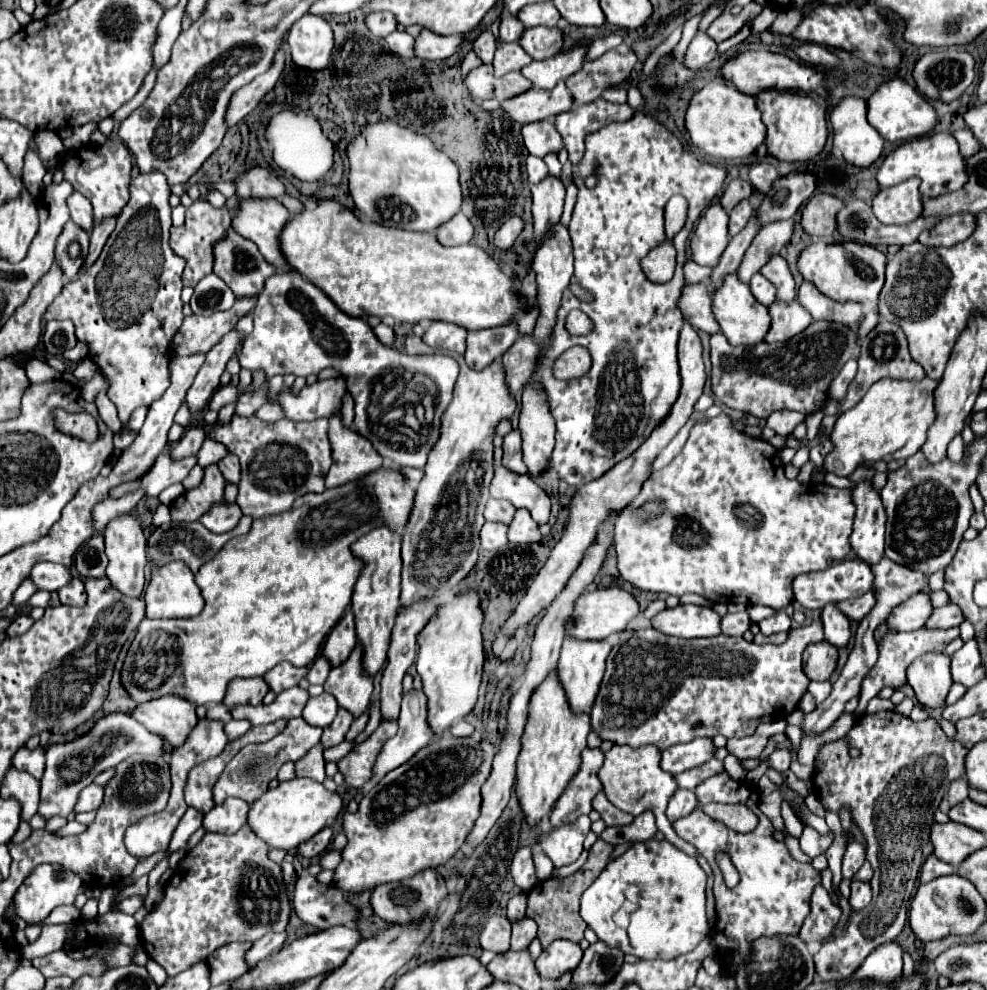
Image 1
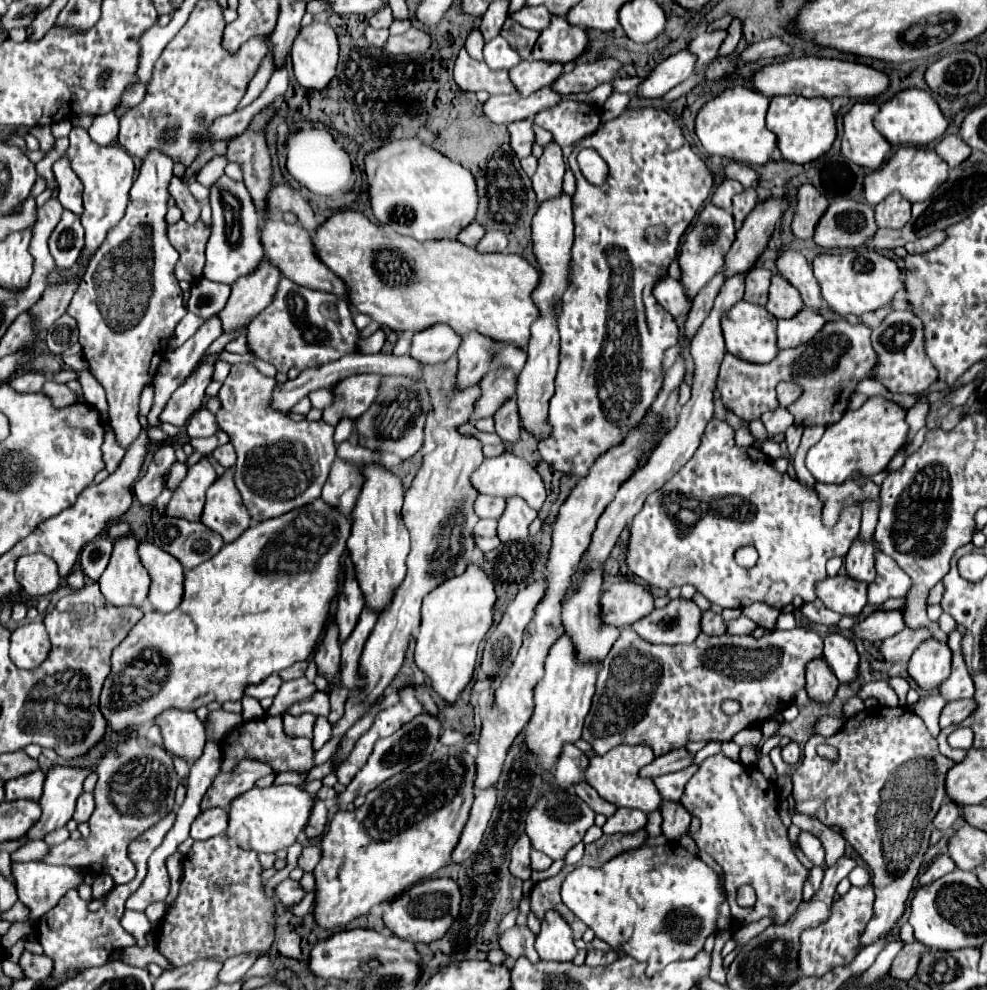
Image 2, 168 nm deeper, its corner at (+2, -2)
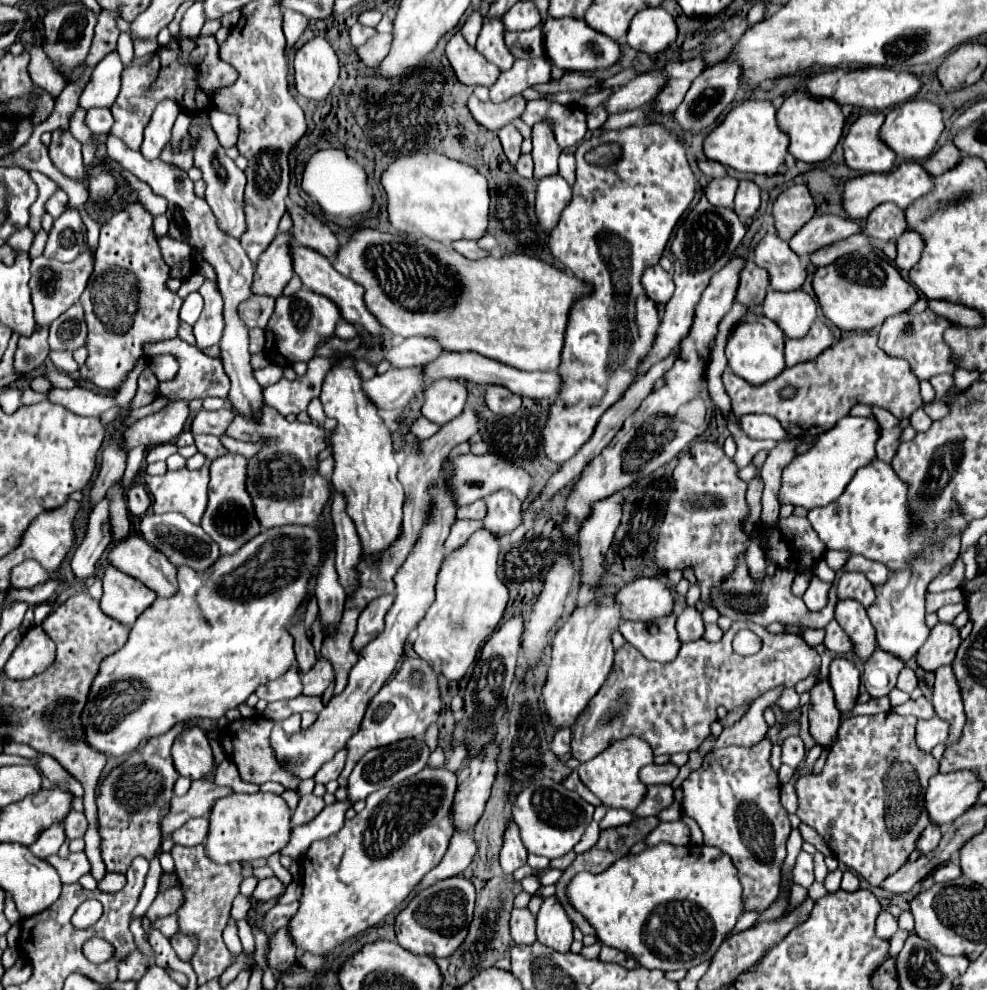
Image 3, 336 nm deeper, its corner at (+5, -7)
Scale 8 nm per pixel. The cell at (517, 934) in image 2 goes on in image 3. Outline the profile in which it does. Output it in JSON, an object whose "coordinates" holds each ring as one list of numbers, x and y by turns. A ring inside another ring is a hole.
{"coordinates":[[528,908,512,910,510,916,510,936,516,944,532,944,536,942,536,916,528,912]]}

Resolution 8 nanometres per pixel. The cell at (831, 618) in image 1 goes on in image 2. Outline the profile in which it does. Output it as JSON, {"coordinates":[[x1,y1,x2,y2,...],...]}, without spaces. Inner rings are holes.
{"coordinates":[[833,633,825,639,825,653,823,653,827,665,833,669,837,679,841,683,853,683,857,679,859,669,859,655,855,649,855,643]]}

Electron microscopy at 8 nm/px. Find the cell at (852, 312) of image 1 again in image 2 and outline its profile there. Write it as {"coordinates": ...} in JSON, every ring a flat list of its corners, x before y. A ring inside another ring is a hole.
{"coordinates":[[785,249,777,261,775,261,777,271,801,293,805,307,811,309,821,309,823,307,823,297,817,279,813,277,813,269,809,267,809,261,801,251]]}

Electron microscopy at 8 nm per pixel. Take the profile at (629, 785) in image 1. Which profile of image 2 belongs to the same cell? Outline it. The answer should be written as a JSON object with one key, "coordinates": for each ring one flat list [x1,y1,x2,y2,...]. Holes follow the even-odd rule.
{"coordinates":[[617,745,605,755,593,755,589,757,589,765,585,769,585,781,609,803,617,807,629,807,639,809,643,813,651,813,659,809,661,795,657,787,653,785,653,779,639,777,639,769,655,759,655,753,649,745]]}

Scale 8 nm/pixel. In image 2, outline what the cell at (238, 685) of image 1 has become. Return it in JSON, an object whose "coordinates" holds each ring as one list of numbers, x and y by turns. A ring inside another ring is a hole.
{"coordinates":[[279,673,275,675,271,675,271,677,267,677,263,683,259,683,259,685,249,685,249,687,245,687,245,695,249,695,249,697,255,697,255,699,263,699,263,697,275,697,277,695,277,691,279,691,279,687,281,687,281,677,279,677]]}

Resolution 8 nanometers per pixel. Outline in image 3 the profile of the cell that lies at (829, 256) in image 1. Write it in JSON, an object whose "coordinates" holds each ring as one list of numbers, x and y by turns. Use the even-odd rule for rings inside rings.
{"coordinates":[[854,252,836,260,830,266,818,268,812,280,812,288,824,316,834,326,846,332,872,330,874,326,880,326,888,316,904,312,918,300,916,288,906,282,900,272,890,266,890,262,874,252]]}

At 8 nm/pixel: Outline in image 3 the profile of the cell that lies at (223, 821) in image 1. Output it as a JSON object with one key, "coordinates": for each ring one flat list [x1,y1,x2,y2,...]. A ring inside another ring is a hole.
{"coordinates":[[194,818,188,820,180,830,172,832,172,840,180,846,196,846,202,844,208,836,208,818]]}

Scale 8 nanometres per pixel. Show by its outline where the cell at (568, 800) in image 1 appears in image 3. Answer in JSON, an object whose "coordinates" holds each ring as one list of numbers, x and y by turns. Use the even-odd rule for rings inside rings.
{"coordinates":[[558,730,554,734,554,740,552,740,552,752,556,758,564,756,570,752,570,742,572,742,572,732,570,730]]}

